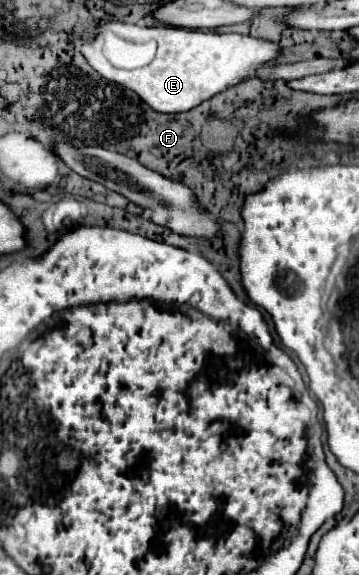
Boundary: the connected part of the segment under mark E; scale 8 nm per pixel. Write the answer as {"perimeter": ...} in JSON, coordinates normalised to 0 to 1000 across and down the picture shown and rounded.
{"perimeter":[[[301,40],[301,43],[279,47],[273,61],[251,64],[251,75],[234,82],[228,92],[245,103],[251,117],[262,117],[290,137],[368,155],[412,186],[423,186],[429,193],[446,193],[446,197],[513,197],[513,193],[557,183],[563,176],[607,165],[613,158],[657,151],[674,141],[708,134],[724,117],[735,117],[752,106],[769,106],[769,99],[780,99],[780,85],[769,85],[769,78],[758,78],[758,71],[724,71],[719,64],[680,64],[680,61],[657,61],[657,57],[596,57],[596,54],[591,57],[563,57],[563,54],[524,54],[524,50],[501,50],[501,47],[418,47],[412,50],[412,47],[368,43],[368,61],[396,64],[396,68],[429,68],[440,75],[440,89],[435,89],[429,106],[412,110],[407,117],[351,123],[351,120],[329,120],[312,110],[301,110],[301,103],[284,96],[290,71],[279,64],[279,54],[290,54],[290,50],[340,54],[345,47],[357,47],[357,43]]]}

